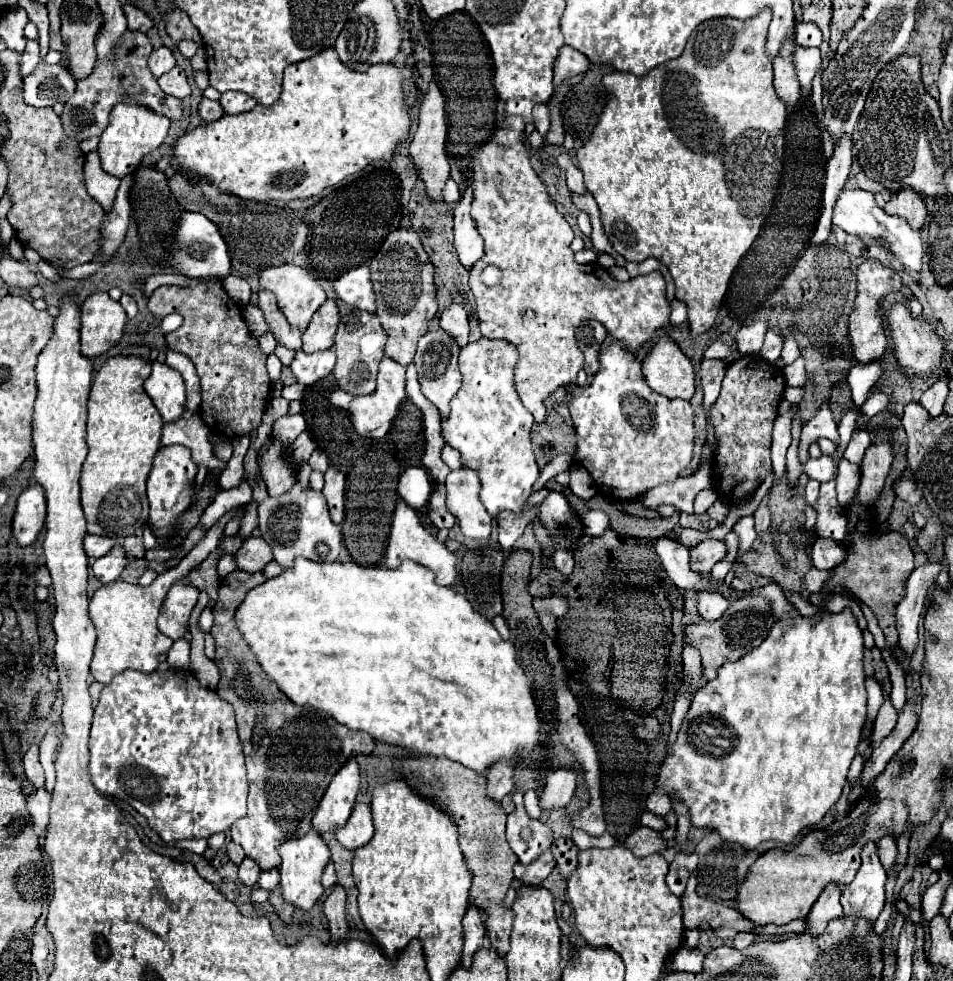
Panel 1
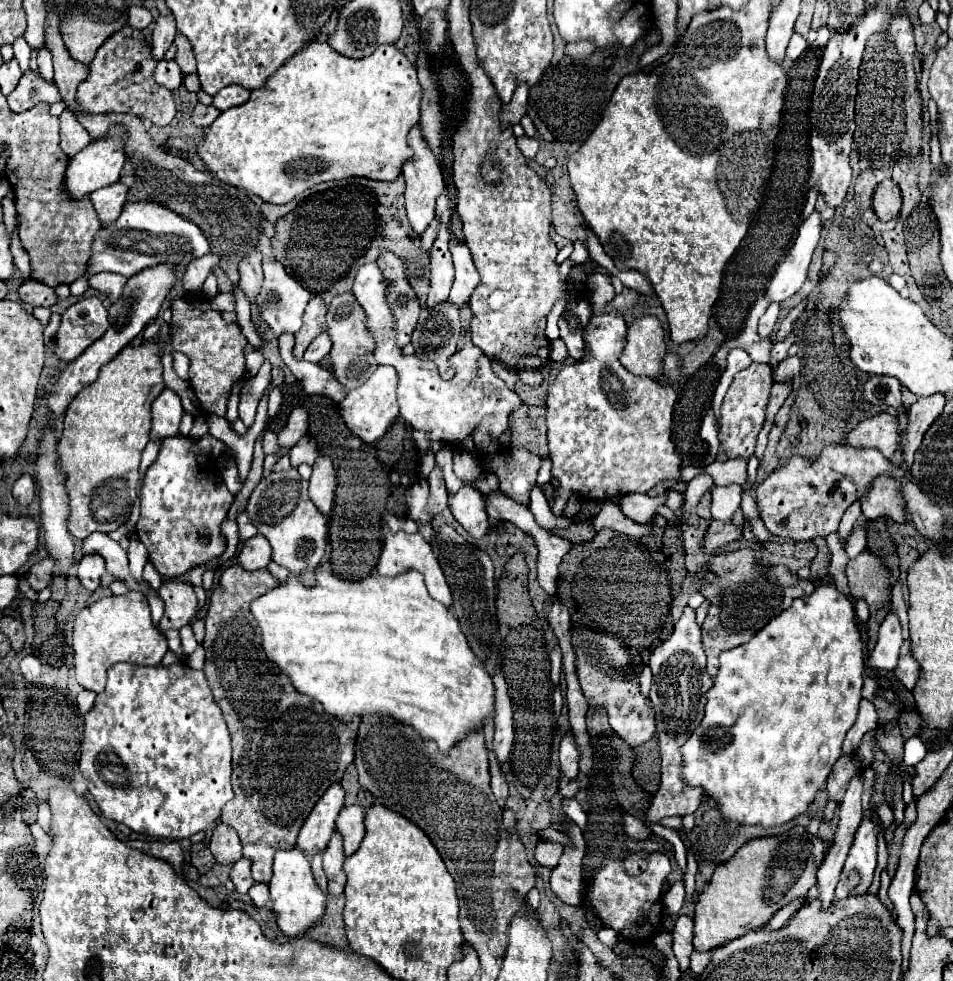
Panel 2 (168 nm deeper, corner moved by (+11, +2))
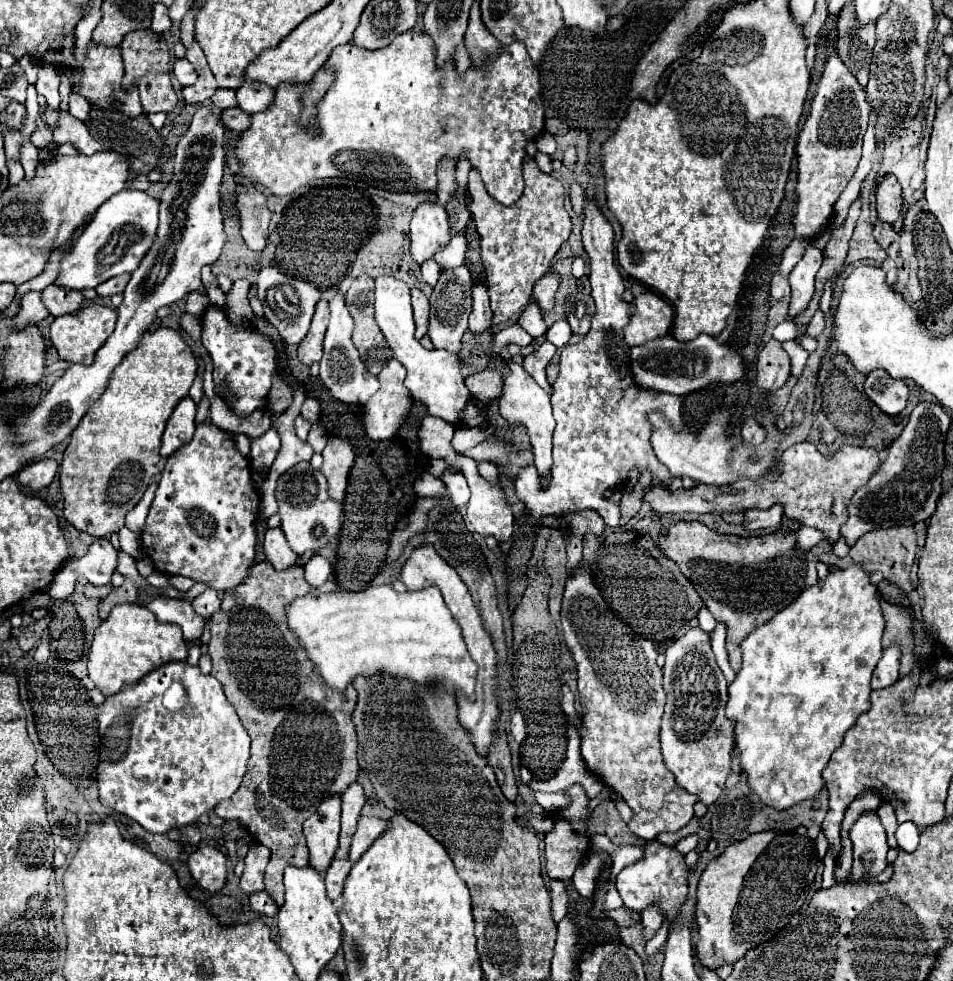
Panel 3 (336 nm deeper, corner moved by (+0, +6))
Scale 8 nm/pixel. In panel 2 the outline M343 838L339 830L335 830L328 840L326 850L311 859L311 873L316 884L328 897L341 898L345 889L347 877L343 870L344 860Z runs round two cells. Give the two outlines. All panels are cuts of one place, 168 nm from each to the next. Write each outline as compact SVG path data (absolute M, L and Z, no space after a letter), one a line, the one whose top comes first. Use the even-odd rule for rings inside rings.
M335 830L332 838L328 840L326 850L321 853L323 858L323 870L327 877L327 896L333 898L341 898L345 889L347 877L343 870L344 853L343 838L340 836L339 830Z
M321 854L313 855L311 859L311 873L312 876L314 876L316 884L318 884L318 887L320 887L320 890L327 894L327 877L323 870L323 858L321 857Z

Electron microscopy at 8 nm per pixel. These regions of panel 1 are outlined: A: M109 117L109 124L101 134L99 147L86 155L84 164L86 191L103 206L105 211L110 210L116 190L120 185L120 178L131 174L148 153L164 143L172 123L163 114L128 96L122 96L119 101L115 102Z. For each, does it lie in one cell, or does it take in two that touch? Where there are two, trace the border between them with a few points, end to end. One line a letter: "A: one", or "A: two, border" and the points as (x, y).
A: two, border (97, 150), (100, 165), (107, 172), (119, 178)

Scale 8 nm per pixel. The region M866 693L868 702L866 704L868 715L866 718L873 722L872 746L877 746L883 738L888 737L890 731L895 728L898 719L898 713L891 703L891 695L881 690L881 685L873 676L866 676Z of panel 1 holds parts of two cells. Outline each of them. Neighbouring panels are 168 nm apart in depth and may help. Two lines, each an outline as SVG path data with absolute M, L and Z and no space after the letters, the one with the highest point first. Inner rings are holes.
M866 676L865 687L866 693L868 695L868 702L866 704L868 715L866 718L873 722L873 720L876 719L879 706L882 705L883 701L881 685L877 682L875 677Z
M882 691L883 701L882 705L879 706L876 719L873 720L875 728L873 729L872 738L870 742L872 746L877 746L883 738L888 737L890 731L895 728L898 719L898 713L891 703L891 695Z

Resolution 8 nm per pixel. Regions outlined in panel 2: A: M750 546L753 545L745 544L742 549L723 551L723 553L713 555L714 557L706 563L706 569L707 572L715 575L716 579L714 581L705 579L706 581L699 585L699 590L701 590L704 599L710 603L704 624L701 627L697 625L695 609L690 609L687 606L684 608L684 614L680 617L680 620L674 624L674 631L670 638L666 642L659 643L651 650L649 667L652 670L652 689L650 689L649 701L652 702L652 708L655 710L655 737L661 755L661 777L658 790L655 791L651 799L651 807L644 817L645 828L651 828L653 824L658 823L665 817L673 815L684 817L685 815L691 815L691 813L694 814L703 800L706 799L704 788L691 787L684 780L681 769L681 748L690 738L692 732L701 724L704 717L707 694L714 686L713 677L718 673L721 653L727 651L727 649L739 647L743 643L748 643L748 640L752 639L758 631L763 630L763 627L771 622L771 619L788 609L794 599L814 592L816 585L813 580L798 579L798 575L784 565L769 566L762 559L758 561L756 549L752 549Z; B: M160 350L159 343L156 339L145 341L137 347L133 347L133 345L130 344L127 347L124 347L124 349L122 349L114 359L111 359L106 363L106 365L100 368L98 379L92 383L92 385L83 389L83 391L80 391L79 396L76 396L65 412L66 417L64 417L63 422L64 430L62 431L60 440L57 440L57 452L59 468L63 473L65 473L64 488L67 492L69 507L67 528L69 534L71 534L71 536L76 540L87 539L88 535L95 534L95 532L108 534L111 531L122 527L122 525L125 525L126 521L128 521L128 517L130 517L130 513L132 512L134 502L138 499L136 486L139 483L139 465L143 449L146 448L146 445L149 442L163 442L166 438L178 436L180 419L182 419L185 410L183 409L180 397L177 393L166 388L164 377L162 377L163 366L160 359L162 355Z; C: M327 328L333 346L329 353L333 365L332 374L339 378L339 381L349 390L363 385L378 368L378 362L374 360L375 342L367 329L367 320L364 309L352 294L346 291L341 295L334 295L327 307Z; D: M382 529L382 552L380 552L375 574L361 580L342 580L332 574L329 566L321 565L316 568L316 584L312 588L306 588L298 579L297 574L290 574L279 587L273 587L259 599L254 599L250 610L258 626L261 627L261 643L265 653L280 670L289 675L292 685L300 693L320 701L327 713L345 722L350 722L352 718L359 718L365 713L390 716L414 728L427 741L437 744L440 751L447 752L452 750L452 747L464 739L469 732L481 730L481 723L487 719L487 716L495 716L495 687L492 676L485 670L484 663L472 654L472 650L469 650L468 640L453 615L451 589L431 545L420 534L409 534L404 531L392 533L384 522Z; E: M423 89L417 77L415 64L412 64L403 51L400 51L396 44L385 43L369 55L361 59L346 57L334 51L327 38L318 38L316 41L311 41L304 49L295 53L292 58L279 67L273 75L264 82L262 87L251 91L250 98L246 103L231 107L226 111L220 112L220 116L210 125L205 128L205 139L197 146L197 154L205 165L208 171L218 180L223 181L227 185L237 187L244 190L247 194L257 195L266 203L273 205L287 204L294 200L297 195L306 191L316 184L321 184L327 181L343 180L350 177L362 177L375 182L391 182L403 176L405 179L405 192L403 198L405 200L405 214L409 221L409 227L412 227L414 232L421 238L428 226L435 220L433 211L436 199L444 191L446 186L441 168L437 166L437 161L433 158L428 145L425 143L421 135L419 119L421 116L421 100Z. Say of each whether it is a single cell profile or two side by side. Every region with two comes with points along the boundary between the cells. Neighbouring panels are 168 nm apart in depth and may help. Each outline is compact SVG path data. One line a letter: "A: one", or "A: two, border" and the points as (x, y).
A: two, border (701, 627), (701, 642), (706, 658), (705, 671), (712, 678)
B: two, border (165, 387), (150, 405), (149, 439), (151, 441)
C: one
D: two, border (375, 574), (394, 577), (407, 570), (416, 570), (422, 576), (427, 592), (451, 609)
E: two, border (418, 124), (408, 132), (406, 140), (412, 151), (412, 157), (402, 166), (401, 175)

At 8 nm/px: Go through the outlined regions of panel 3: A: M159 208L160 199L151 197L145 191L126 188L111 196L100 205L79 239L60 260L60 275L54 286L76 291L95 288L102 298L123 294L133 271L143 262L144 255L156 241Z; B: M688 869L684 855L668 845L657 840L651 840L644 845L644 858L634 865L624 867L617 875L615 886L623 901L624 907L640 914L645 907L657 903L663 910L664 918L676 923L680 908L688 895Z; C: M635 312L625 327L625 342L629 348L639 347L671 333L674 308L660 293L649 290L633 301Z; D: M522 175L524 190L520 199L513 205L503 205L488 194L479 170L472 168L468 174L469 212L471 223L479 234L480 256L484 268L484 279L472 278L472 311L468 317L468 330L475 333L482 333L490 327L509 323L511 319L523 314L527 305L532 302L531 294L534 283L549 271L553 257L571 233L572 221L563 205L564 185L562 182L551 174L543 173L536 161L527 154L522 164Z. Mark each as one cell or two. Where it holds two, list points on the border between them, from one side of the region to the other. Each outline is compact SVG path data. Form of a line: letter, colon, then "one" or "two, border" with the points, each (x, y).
A: two, border (131, 274), (121, 273), (108, 278), (95, 288)
B: one
C: one
D: two, border (485, 279), (491, 311), (490, 326)

